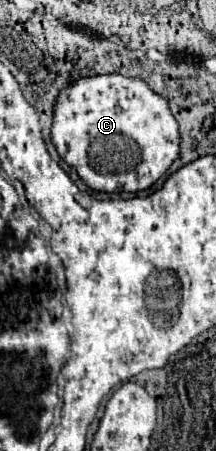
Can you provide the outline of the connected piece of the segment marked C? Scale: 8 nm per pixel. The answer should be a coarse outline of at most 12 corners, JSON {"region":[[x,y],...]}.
{"region":[[116,73],[54,105],[52,143],[90,189],[138,193],[180,133],[164,97]]}

